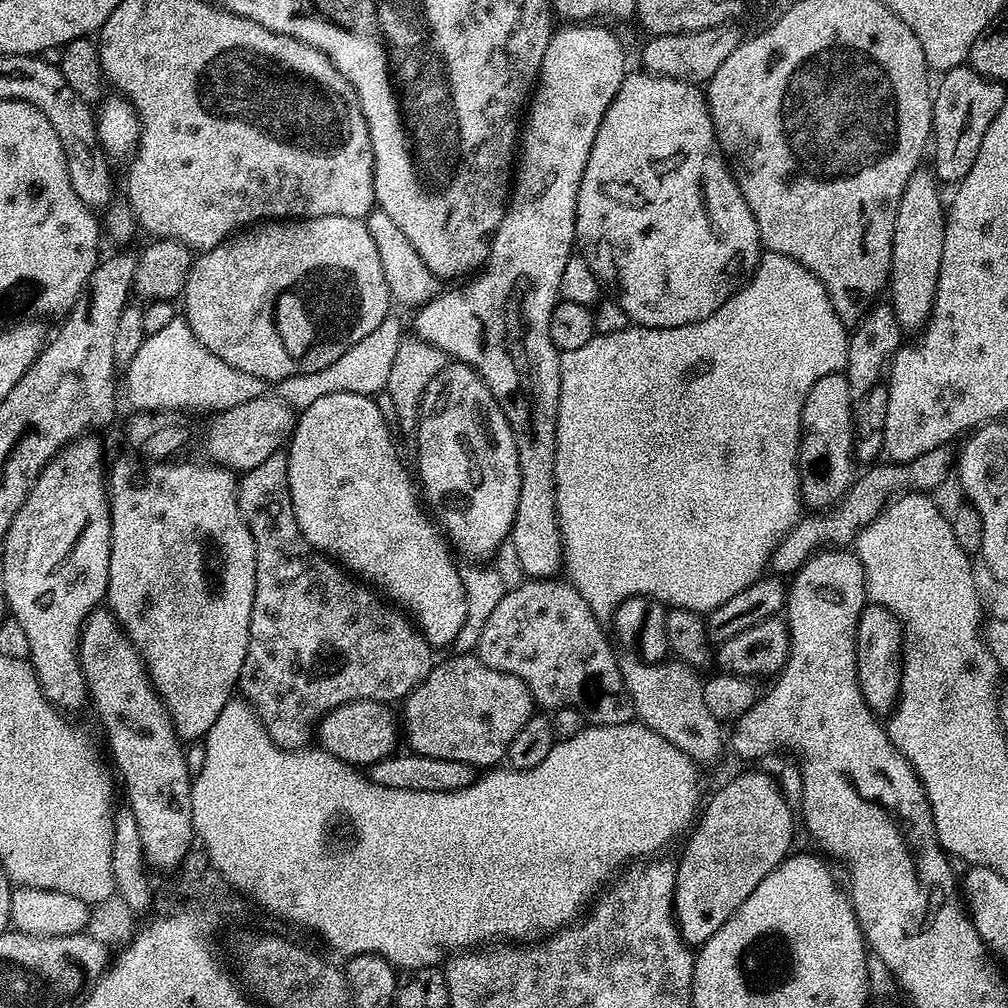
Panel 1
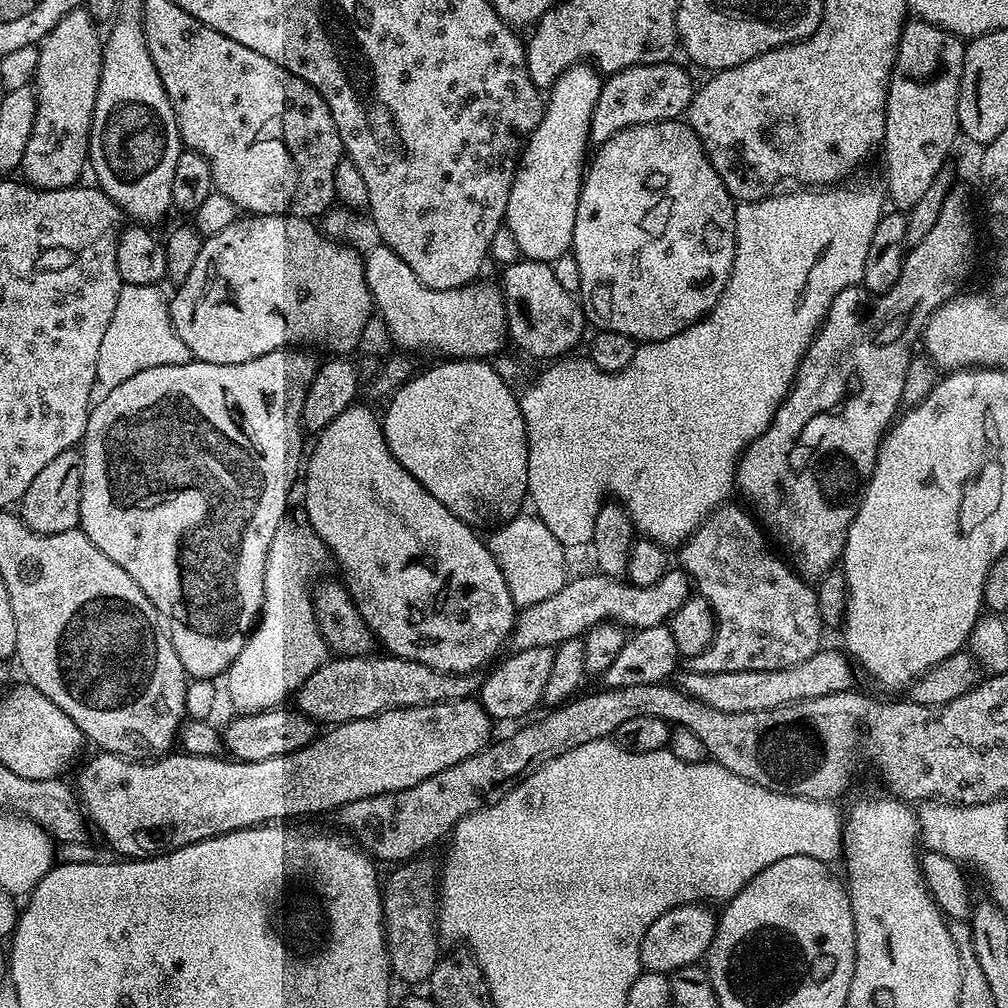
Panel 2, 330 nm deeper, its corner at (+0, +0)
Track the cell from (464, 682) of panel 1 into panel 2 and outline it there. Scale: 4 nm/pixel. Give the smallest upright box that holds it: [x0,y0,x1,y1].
[74,698,494,858]

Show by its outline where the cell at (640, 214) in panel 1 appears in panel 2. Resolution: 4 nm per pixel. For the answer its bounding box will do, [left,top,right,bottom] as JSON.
[570,119,737,342]

